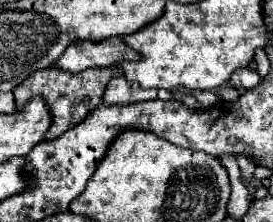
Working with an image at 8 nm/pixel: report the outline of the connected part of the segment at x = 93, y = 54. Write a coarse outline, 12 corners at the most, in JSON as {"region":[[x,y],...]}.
{"region":[[121,39],[105,43],[77,41],[53,63],[57,69],[81,73],[137,61]]}

